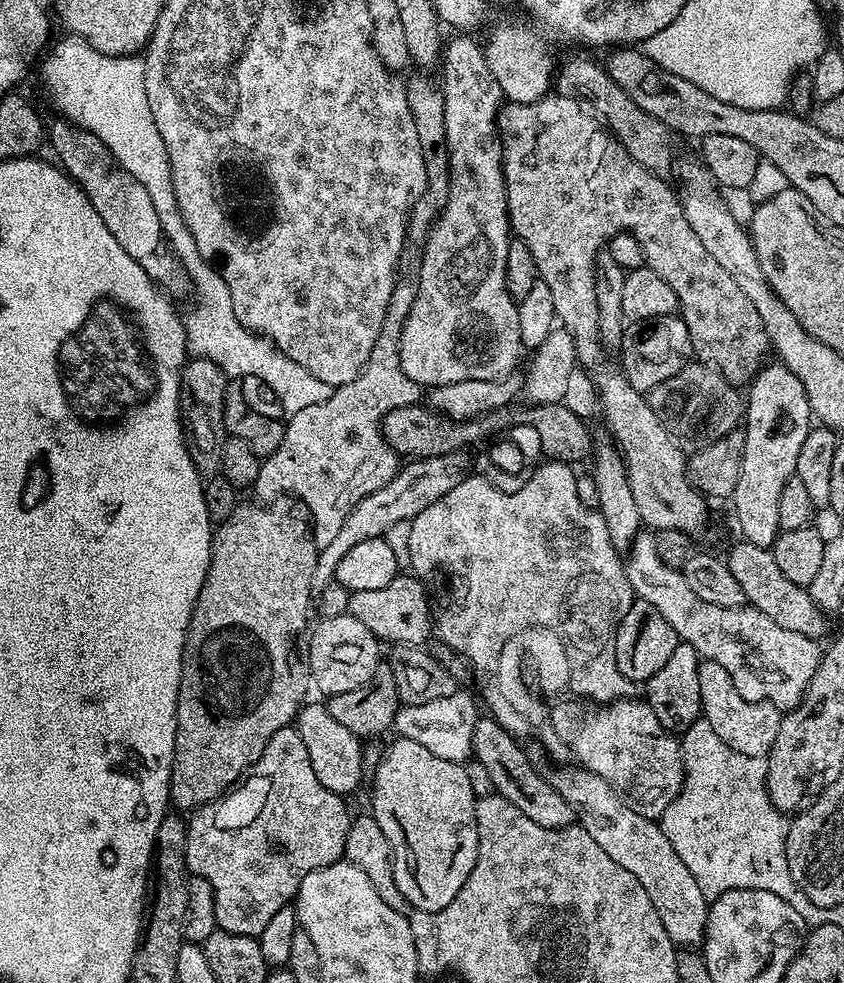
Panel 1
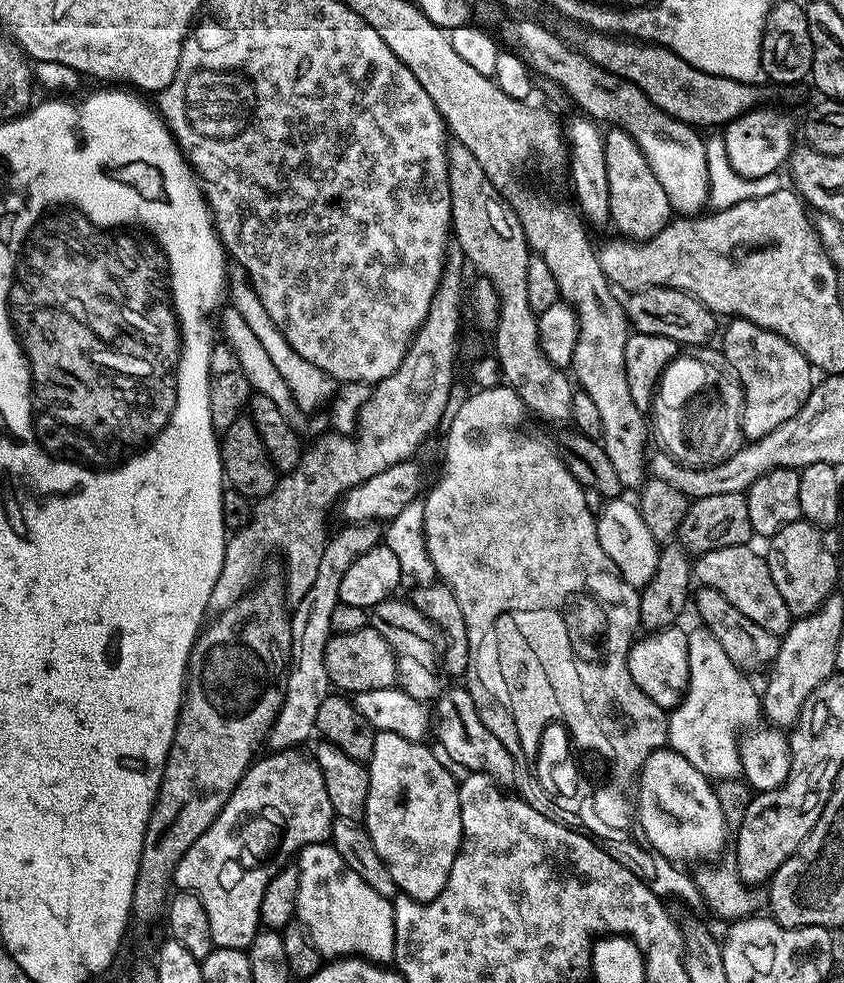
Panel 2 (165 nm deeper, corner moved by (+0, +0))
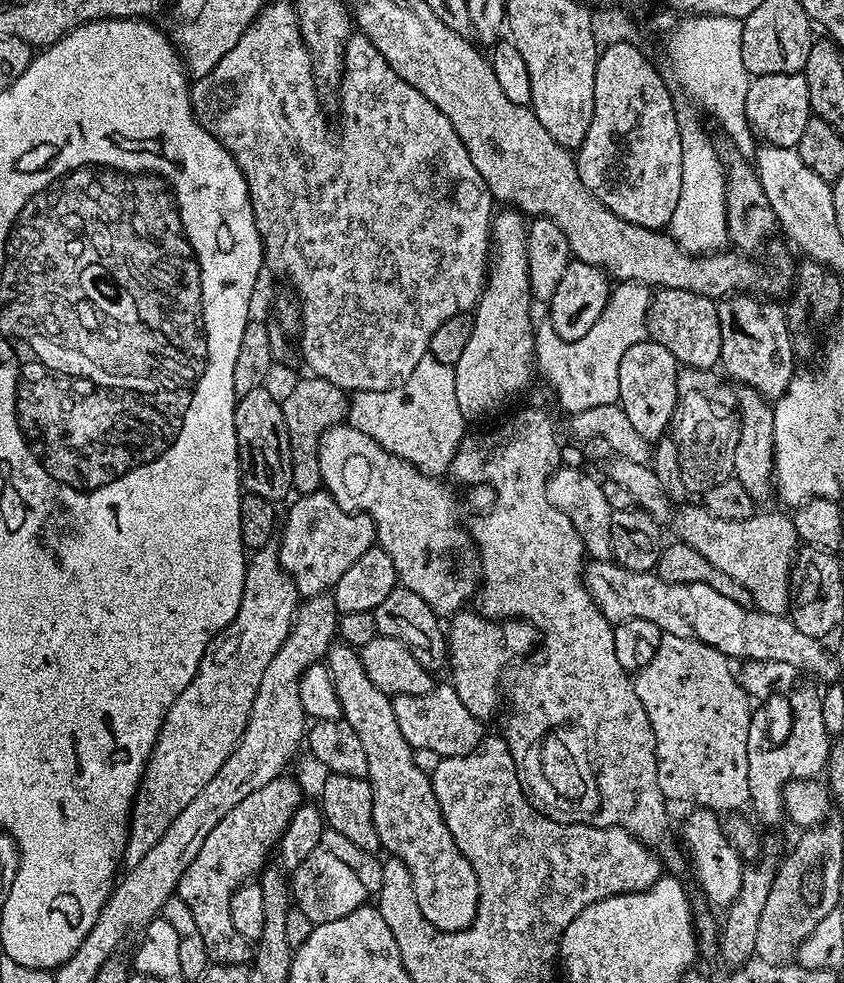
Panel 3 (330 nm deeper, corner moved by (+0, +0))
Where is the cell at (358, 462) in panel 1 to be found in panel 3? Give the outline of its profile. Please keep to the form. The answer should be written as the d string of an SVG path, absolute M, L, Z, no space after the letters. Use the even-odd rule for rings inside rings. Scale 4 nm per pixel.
M272 546L255 549L251 553L244 570L244 589L242 590L242 602L240 603L238 614L234 614L232 621L208 643L208 648L202 654L202 662L194 674L194 678L190 678L190 686L186 686L186 690L182 690L182 694L178 694L178 698L174 698L170 710L166 710L166 718L160 727L156 745L150 754L148 764L144 768L144 776L140 779L140 788L136 791L136 800L132 804L132 822L128 825L128 845L124 848L122 857L125 865L131 866L138 863L146 854L146 850L151 850L154 847L154 842L158 842L158 838L162 838L162 834L166 834L170 822L174 822L174 818L178 818L178 814L182 814L182 810L186 810L188 803L194 802L194 797L198 795L198 790L202 790L202 786L206 786L206 782L210 782L210 778L214 778L214 774L218 774L218 770L222 770L222 762L226 762L226 758L230 758L230 754L236 749L236 744L246 730L248 719L250 718L250 706L254 702L254 694L258 694L258 682L262 682L262 674L266 674L266 666L270 666L270 662L274 662L282 642L286 642L288 631L292 629L292 621L297 607L298 593L292 585L292 580L287 572L280 566L279 551Z

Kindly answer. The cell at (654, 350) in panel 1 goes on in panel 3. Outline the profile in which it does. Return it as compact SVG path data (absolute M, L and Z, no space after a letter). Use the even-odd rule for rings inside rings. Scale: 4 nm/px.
M647 338L630 346L630 350L622 357L622 362L618 367L618 394L619 406L626 414L626 418L630 418L634 430L638 430L638 434L642 434L642 438L646 438L650 442L655 442L663 438L669 431L672 423L672 416L676 413L676 373L678 365L674 354L670 354L670 350L666 350L666 346L662 346L658 342L654 342L651 338Z

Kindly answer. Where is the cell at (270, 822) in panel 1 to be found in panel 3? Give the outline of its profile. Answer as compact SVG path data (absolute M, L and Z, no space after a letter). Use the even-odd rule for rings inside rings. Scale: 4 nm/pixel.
M281 774L274 782L266 782L262 790L254 790L254 794L242 798L214 830L210 830L206 842L202 842L202 850L198 850L198 858L186 866L186 874L176 887L176 895L190 906L194 913L194 923L197 924L198 930L202 933L202 943L206 946L206 954L212 964L243 964L247 965L253 958L253 945L238 930L234 930L234 918L230 914L230 898L242 887L243 884L249 883L265 867L264 859L273 851L280 841L280 836L287 828L291 816L298 810L302 803L300 797L300 784L296 780L291 780L288 774Z

